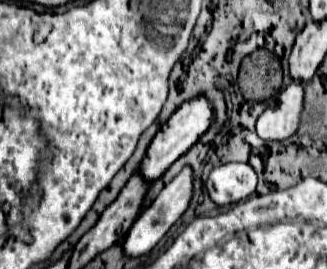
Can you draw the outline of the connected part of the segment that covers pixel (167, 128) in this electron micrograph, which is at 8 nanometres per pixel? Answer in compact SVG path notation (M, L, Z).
M204 94L192 98L192 100L186 100L170 118L168 122L158 130L158 134L154 136L154 140L150 142L148 150L146 150L146 156L138 168L140 176L144 180L148 180L148 184L152 184L154 180L158 180L160 176L164 176L164 172L182 156L186 154L206 132L208 128L212 126L212 120L214 120L214 108L212 104L208 102L208 98Z

